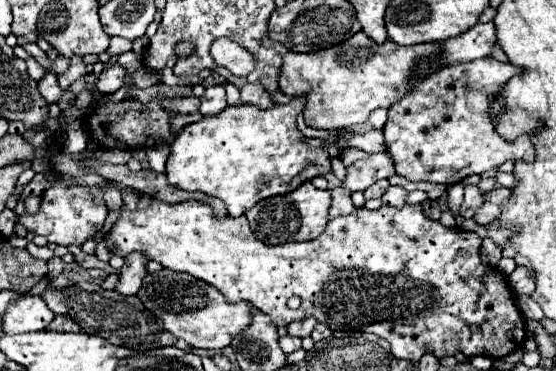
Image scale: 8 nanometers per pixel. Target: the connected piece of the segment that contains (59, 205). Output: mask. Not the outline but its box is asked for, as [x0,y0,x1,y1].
[18,177,108,247]

